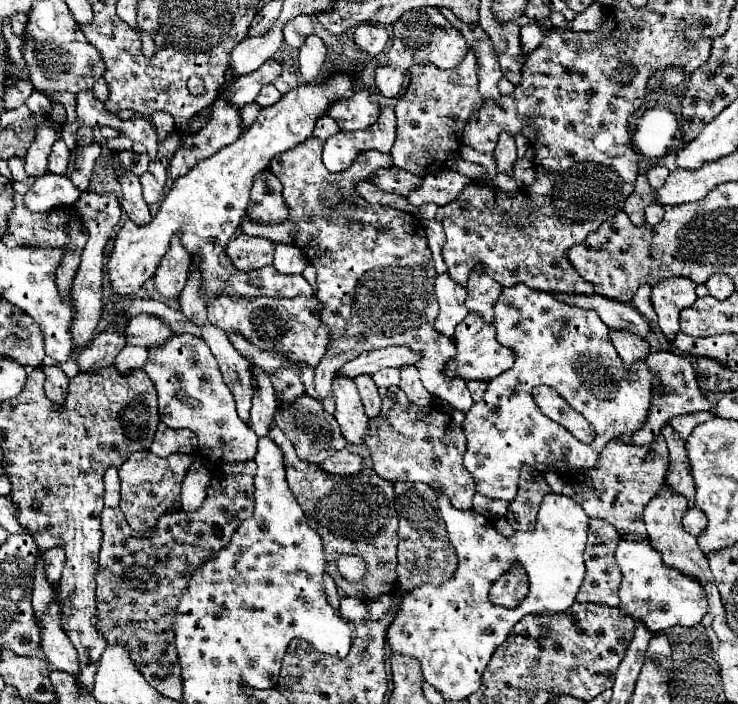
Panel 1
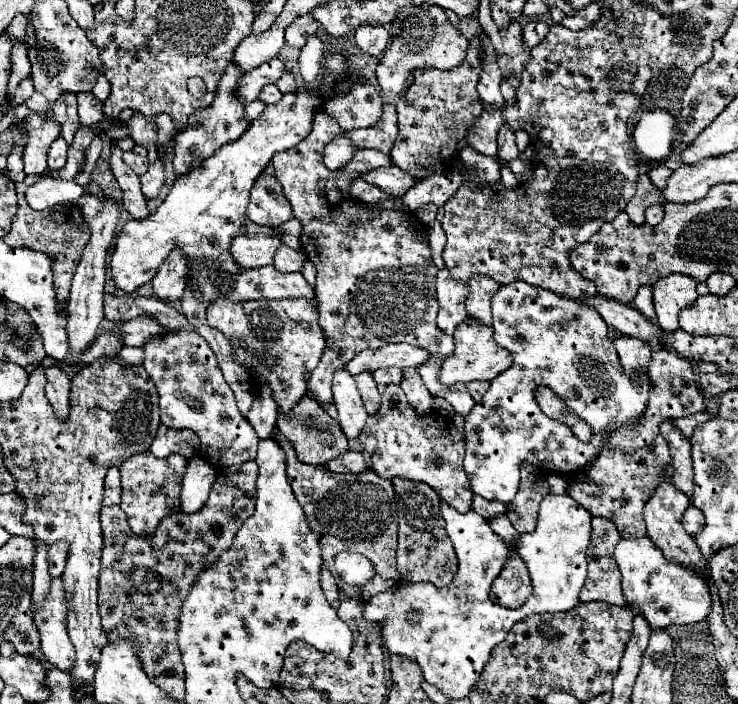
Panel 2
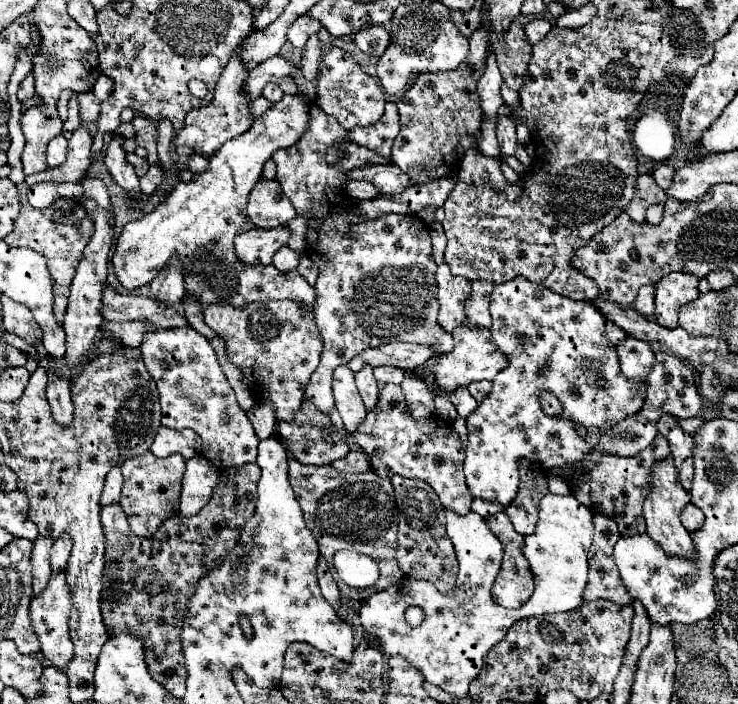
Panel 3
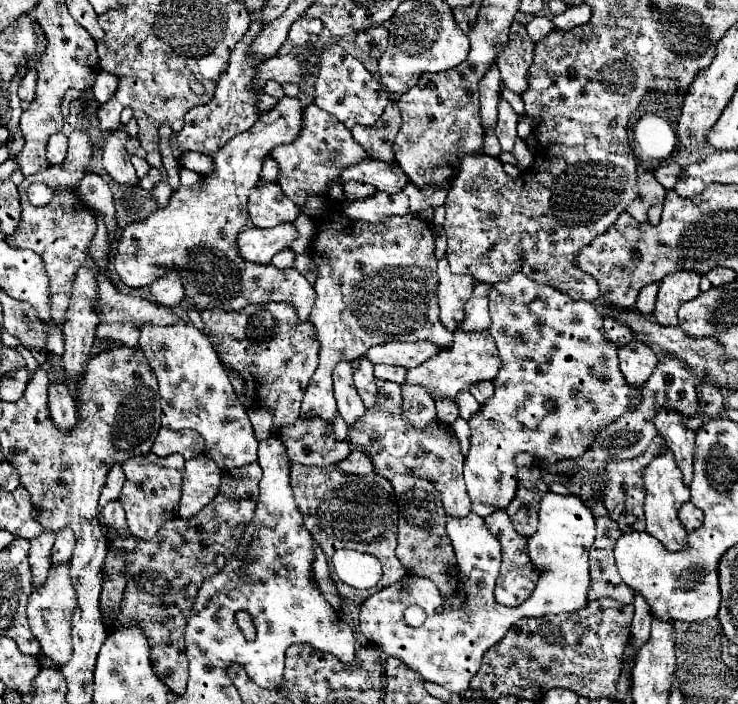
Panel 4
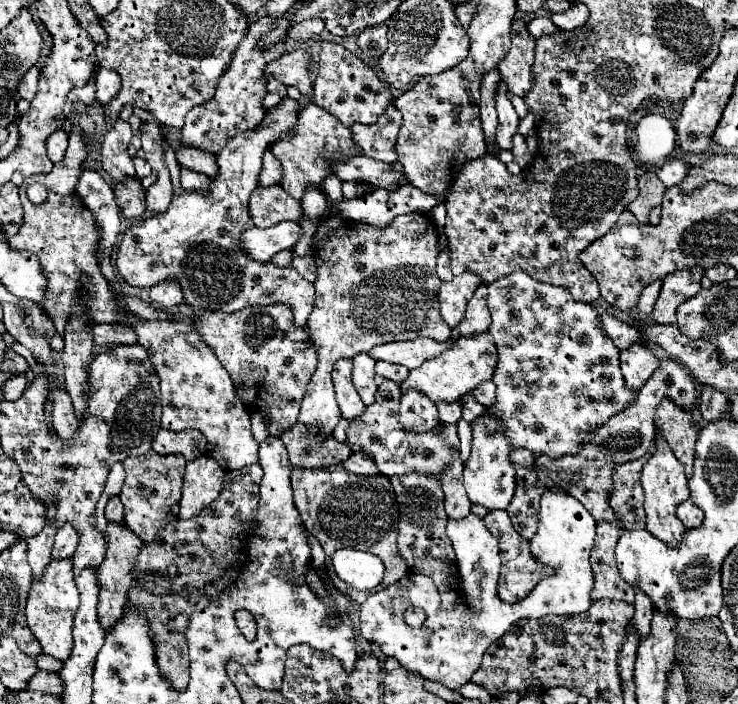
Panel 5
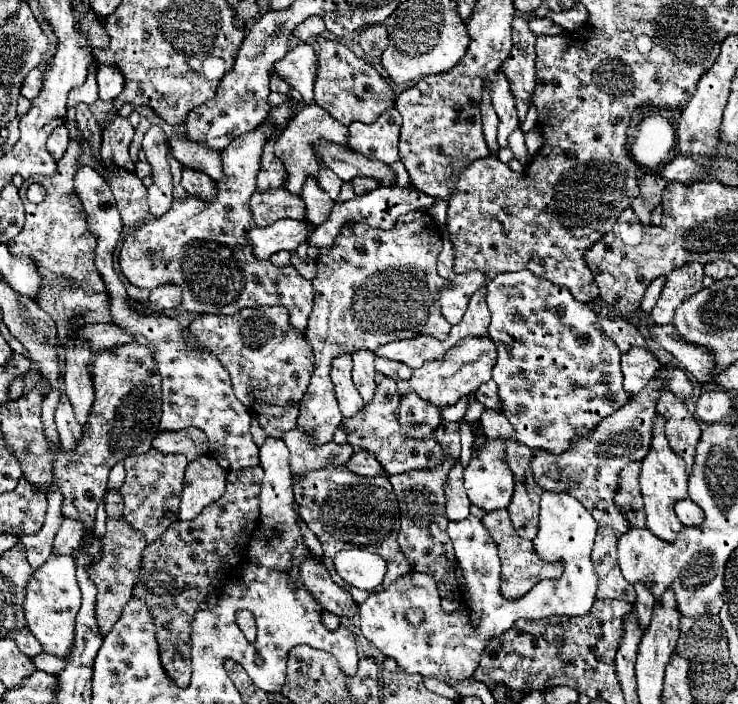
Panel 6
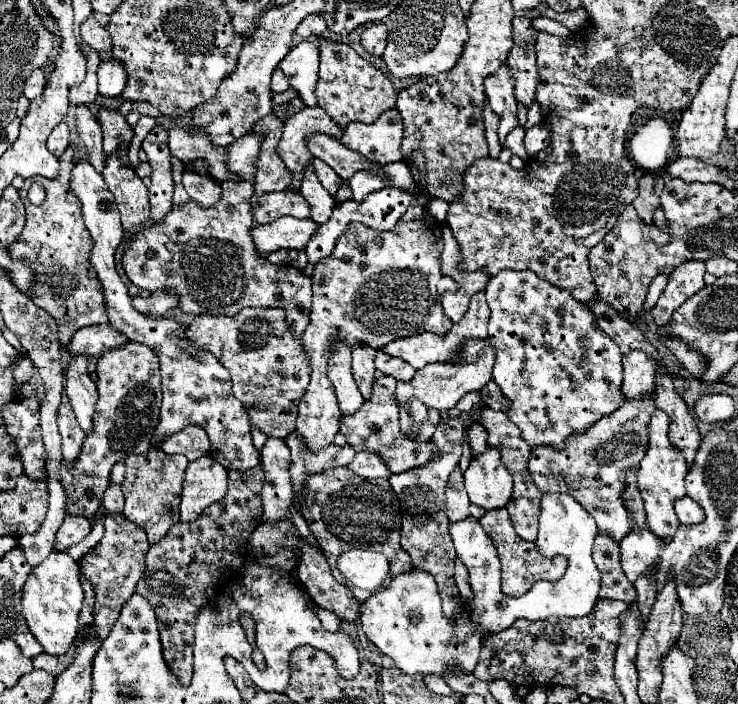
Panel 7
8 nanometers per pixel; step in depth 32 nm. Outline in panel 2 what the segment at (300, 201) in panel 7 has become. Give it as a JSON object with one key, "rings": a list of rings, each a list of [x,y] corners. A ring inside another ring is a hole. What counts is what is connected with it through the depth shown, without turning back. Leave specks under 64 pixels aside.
{"rings":[[[260,174],[250,192],[248,218],[260,226],[280,226],[292,218],[292,206],[280,192],[280,182],[274,176]]]}

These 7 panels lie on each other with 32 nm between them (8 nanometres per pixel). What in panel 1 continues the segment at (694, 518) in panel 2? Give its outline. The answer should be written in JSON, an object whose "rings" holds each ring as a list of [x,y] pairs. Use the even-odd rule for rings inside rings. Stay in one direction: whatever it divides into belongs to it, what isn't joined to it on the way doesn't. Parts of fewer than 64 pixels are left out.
{"rings":[[[690,508],[684,518],[682,518],[682,524],[684,524],[684,530],[692,536],[696,534],[702,534],[702,530],[706,528],[706,516],[698,510],[698,508]]]}

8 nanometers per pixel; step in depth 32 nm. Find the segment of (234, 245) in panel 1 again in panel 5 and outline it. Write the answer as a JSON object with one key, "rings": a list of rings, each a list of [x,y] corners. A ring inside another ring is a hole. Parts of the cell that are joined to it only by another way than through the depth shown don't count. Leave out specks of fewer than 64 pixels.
{"rings":[[[282,220],[270,228],[248,228],[242,234],[242,248],[250,258],[268,262],[276,252],[294,250],[294,244],[302,238],[302,226],[292,220]]]}

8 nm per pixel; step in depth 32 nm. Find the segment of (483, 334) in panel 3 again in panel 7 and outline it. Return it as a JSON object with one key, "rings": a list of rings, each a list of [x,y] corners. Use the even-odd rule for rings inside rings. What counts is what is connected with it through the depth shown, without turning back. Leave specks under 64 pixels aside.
{"rings":[[[466,342],[466,356],[462,354],[462,362],[454,364],[426,364],[416,372],[410,382],[398,382],[396,386],[396,402],[398,406],[406,406],[412,398],[420,400],[424,406],[438,410],[440,414],[452,410],[462,396],[472,390],[482,390],[492,378],[494,352],[490,342]]]}

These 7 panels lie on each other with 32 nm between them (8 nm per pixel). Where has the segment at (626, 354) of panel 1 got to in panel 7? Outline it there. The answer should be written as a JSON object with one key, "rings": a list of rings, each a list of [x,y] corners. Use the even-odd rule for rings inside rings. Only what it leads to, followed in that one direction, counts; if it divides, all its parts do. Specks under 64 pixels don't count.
{"rings":[[[640,350],[634,354],[624,356],[624,382],[622,382],[622,396],[624,400],[640,400],[642,396],[654,390],[654,362],[646,358]]]}

